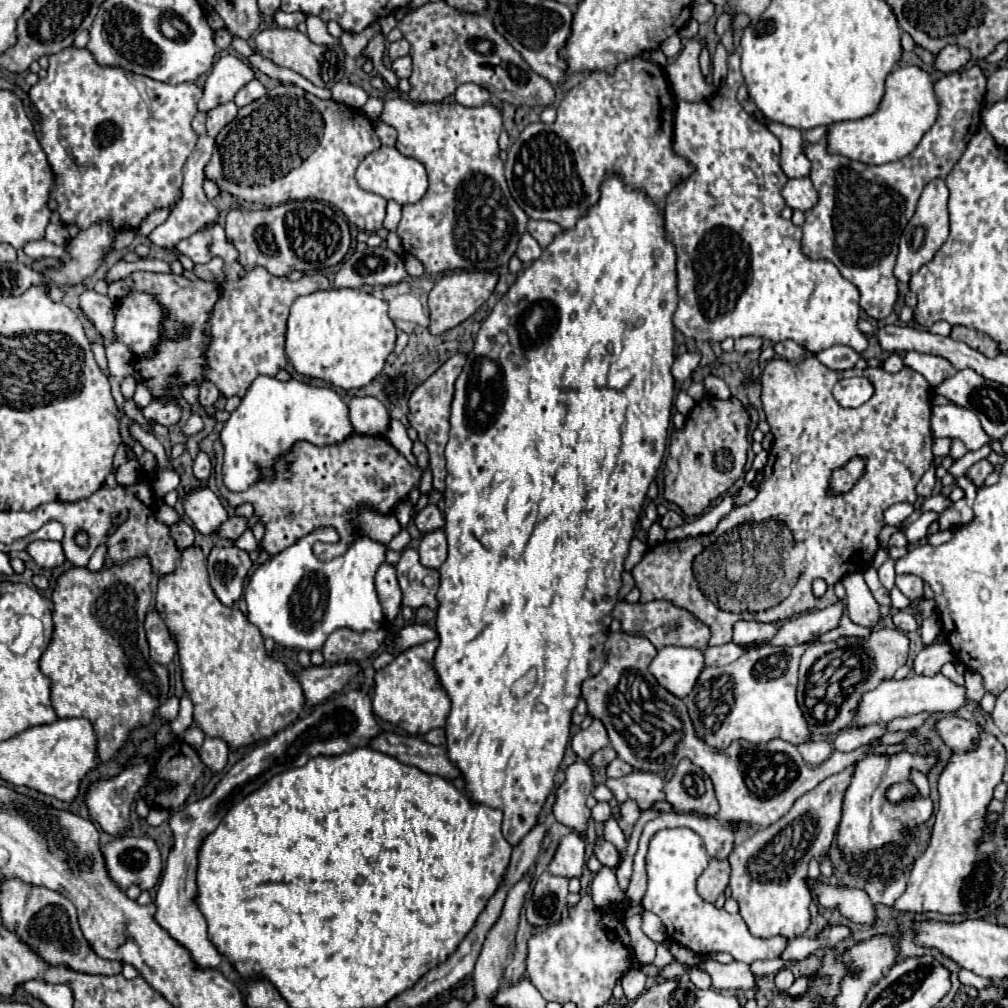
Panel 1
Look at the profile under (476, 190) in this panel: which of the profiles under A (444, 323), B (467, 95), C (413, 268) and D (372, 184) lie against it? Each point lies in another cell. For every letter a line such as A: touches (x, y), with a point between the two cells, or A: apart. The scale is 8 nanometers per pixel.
A: touches (452, 270)
B: touches (468, 106)
C: touches (419, 261)
D: touches (425, 171)

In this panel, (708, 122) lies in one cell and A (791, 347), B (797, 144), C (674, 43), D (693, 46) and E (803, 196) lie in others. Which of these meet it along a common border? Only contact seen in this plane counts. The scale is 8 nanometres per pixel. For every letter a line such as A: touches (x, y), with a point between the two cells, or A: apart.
A: touches (794, 341)
B: touches (780, 151)
C: apart
D: touches (697, 101)
E: touches (781, 194)

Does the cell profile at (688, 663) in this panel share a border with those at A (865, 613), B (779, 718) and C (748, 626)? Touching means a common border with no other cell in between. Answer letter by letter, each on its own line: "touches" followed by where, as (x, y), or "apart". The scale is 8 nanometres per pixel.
A: apart
B: touches (695, 682)
C: apart

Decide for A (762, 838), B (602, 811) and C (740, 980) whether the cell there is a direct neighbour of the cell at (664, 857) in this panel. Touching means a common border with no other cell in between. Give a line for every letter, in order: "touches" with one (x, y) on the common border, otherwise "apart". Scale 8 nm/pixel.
A: touches (759, 936)
B: apart
C: touches (742, 961)

